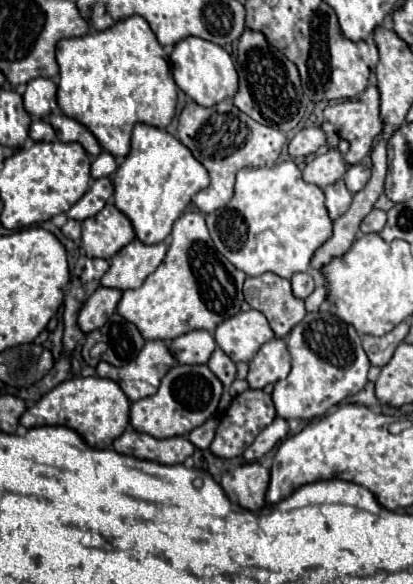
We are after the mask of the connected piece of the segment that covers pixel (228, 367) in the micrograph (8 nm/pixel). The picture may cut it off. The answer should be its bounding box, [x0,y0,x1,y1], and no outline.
[207,348,237,388]

